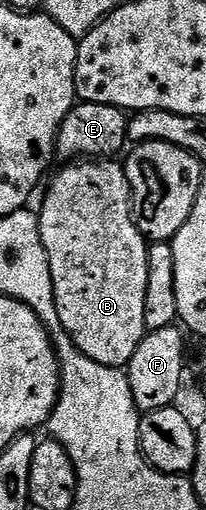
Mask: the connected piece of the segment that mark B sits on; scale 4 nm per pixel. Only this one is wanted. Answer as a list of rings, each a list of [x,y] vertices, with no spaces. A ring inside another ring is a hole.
[[[104,157],[99,161],[72,161],[57,173],[44,195],[44,204],[38,207],[40,216],[40,232],[42,233],[42,245],[46,245],[46,253],[50,257],[50,273],[54,281],[54,301],[58,305],[58,317],[70,333],[74,345],[90,361],[98,361],[98,365],[107,367],[127,368],[130,357],[134,357],[134,349],[144,340],[146,334],[146,273],[148,272],[149,240],[138,229],[136,220],[132,217],[132,190],[128,184],[128,178],[124,172],[123,162],[113,161]]]

